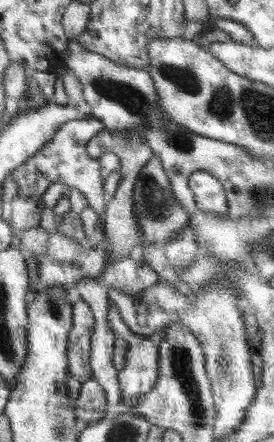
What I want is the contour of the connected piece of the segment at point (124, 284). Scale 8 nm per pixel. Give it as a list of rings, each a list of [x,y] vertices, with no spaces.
[[[130,256],[108,265],[100,278],[106,287],[136,299],[160,281],[158,274],[146,262]]]

